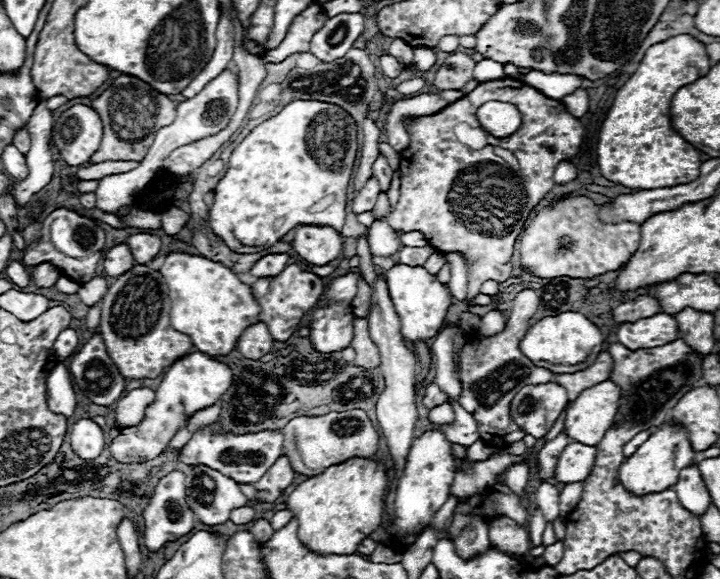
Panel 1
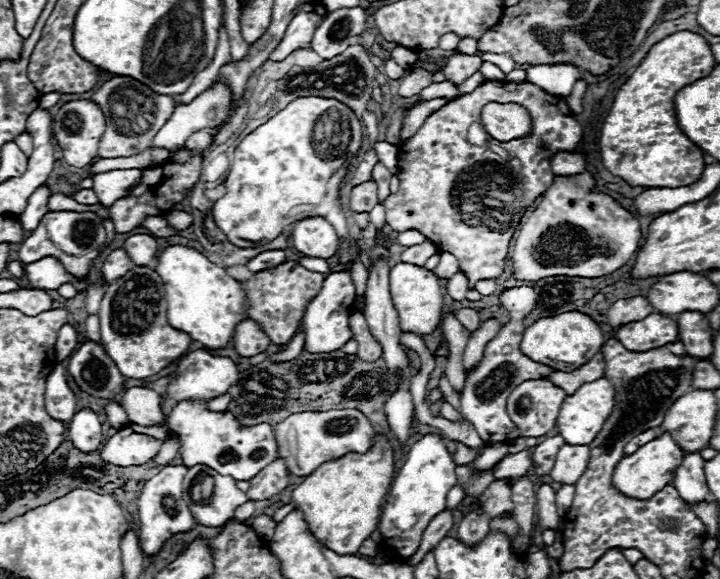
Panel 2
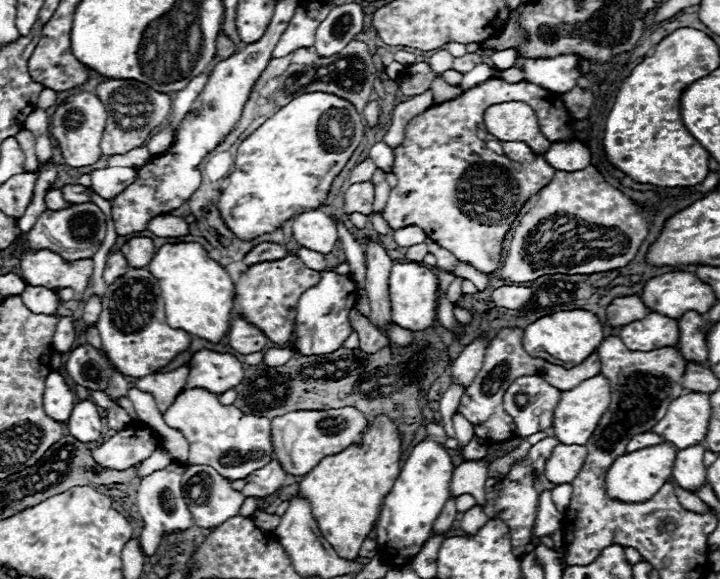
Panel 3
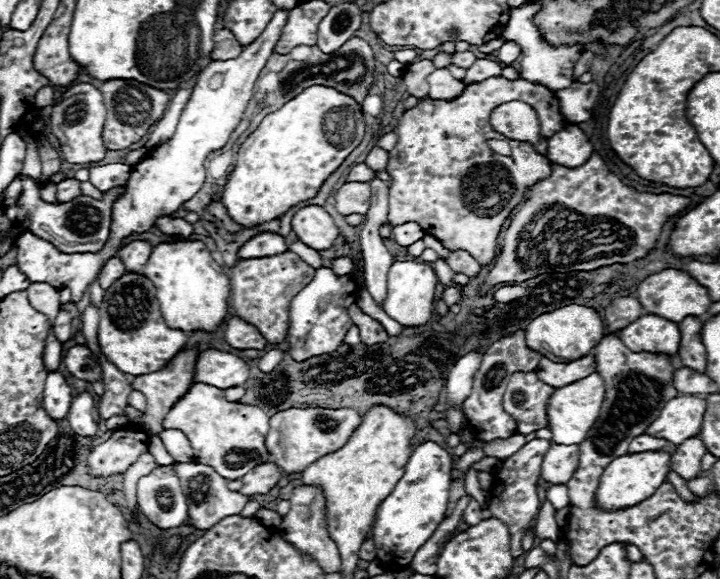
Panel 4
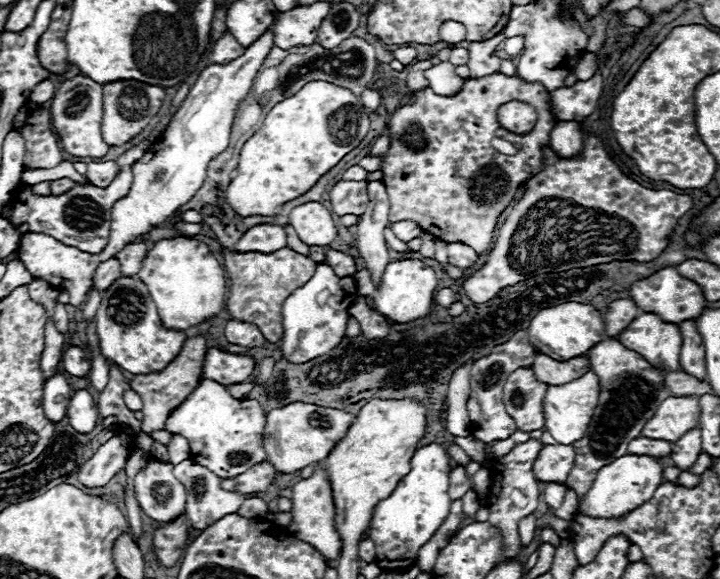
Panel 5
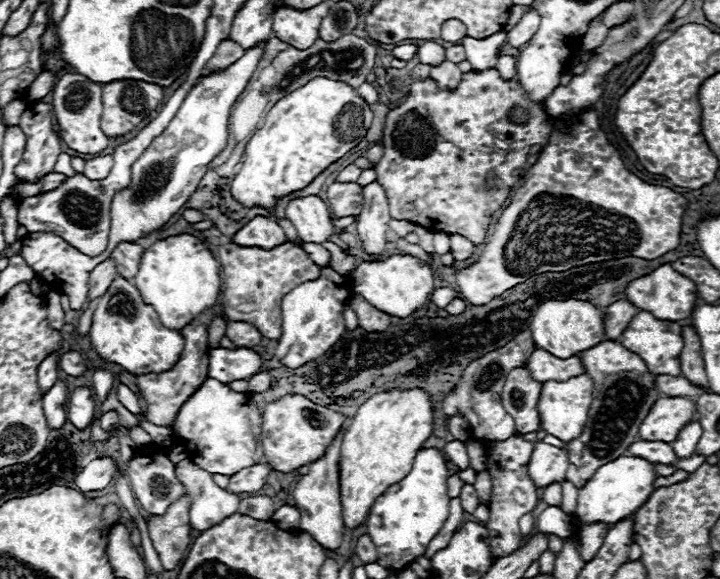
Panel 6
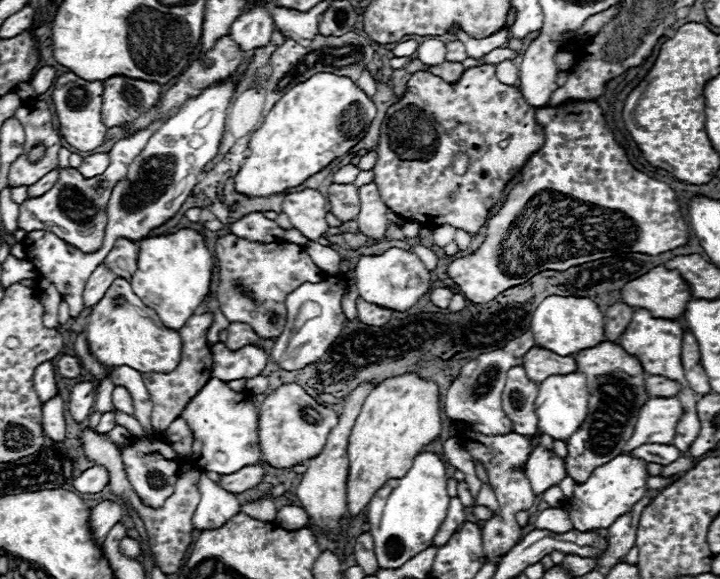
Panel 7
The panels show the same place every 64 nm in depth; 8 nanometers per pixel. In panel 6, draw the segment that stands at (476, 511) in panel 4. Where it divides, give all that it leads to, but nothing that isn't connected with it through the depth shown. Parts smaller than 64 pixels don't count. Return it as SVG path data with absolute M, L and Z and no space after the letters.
M464 484L462 486L462 492L460 492L460 500L462 500L462 508L466 512L474 512L476 506L478 506L478 498L476 498L476 490L472 484Z

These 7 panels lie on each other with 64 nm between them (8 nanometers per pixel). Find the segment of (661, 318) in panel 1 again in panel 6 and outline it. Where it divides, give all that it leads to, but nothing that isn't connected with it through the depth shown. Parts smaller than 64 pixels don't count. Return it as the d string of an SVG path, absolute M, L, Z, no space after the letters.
M640 310L632 322L628 324L628 328L622 332L622 336L618 338L618 342L638 354L648 370L652 374L670 374L670 376L680 376L682 368L680 368L680 352L682 352L682 326L678 322L668 322L668 320L658 320L654 318L650 312Z

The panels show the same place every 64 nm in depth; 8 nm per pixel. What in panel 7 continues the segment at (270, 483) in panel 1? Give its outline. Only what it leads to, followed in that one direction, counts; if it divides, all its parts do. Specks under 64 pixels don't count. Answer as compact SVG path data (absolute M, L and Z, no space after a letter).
M246 466L230 476L220 476L220 486L226 488L228 492L244 492L244 490L250 490L254 486L258 486L262 482L262 476L264 476L264 470L262 466Z

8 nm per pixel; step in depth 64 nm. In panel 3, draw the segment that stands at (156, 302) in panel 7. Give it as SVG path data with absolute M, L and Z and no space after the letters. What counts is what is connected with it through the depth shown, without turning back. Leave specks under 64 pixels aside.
M164 244L156 250L146 270L154 272L154 278L162 288L166 322L170 324L170 328L186 330L210 342L220 342L226 336L234 308L234 282L200 244Z

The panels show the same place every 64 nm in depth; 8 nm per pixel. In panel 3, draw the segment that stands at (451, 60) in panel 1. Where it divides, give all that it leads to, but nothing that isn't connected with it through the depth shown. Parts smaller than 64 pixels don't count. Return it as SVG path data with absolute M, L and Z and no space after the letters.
M464 54L464 56L454 58L454 66L452 68L458 70L458 72L462 72L462 74L466 74L466 72L470 72L480 62L482 62L482 58L478 54Z

